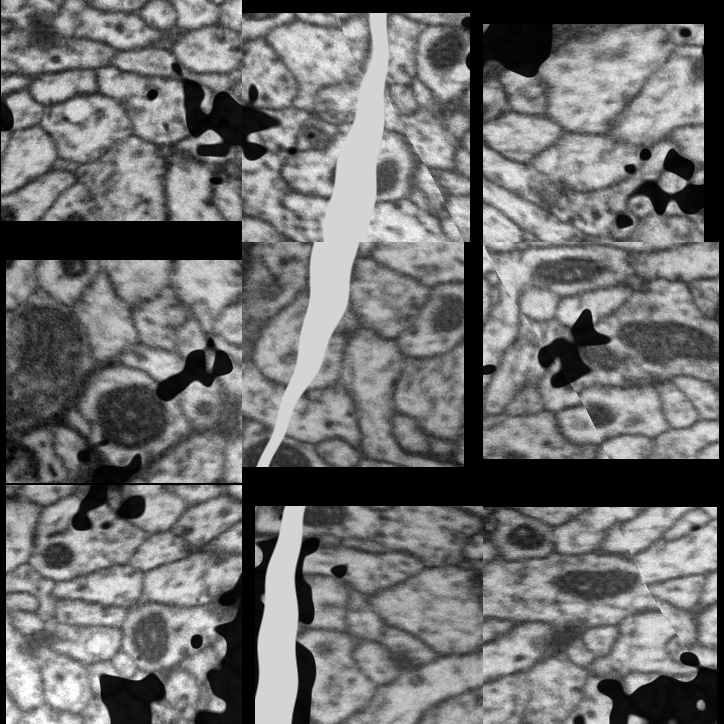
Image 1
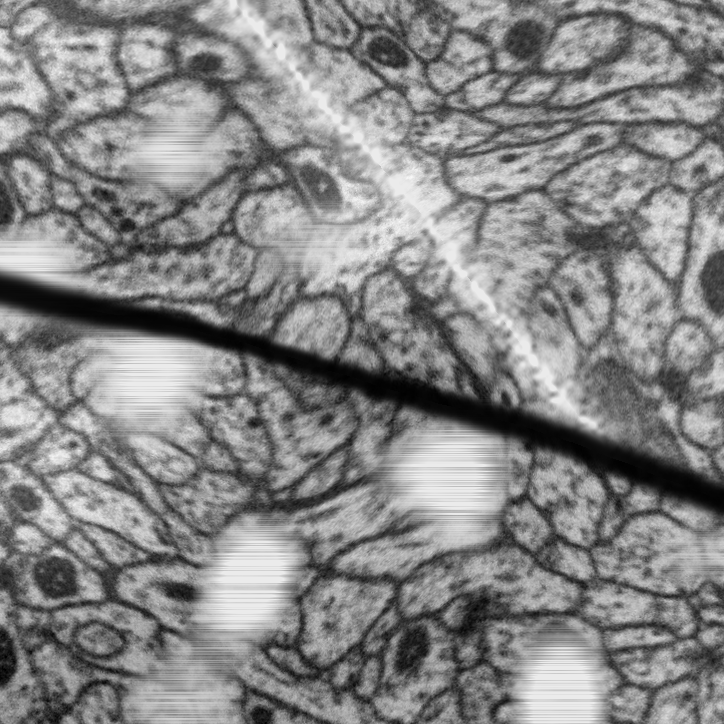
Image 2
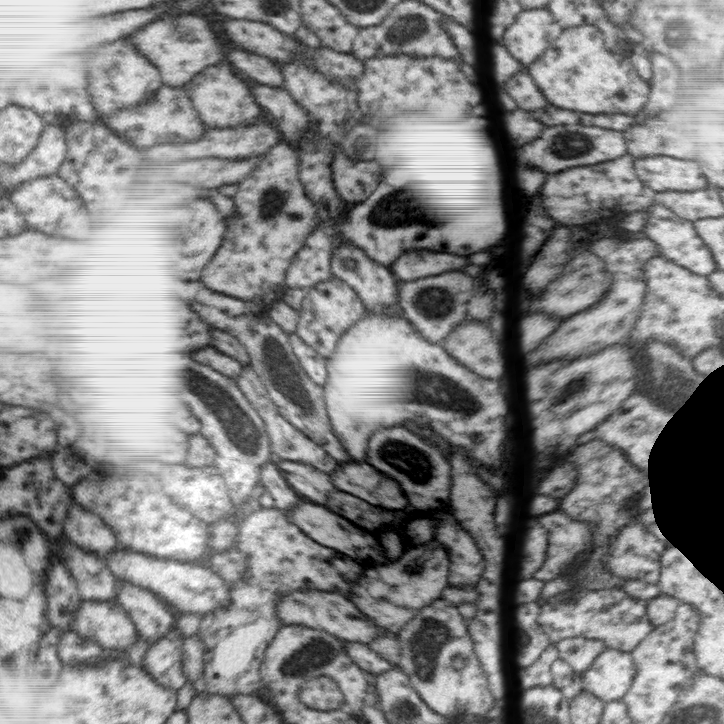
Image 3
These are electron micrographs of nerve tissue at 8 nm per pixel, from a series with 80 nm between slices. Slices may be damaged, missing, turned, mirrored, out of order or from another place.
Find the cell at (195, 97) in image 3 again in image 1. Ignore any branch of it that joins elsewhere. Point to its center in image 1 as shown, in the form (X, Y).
(511, 137)

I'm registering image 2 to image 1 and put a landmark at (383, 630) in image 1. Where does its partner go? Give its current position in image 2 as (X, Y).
(370, 636)

